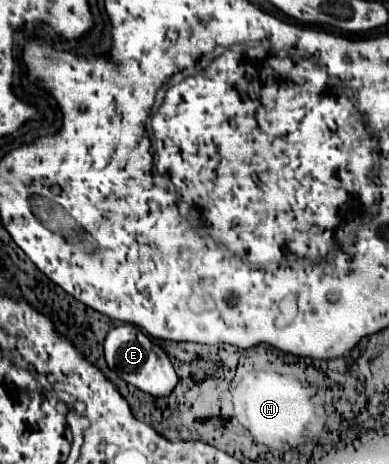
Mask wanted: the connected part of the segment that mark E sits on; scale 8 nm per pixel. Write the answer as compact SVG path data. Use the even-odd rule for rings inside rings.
M132 325L114 327L106 335L106 341L104 341L104 357L106 357L106 365L120 379L124 379L128 385L134 385L152 397L168 397L178 383L178 375L176 375L168 355L162 351L160 345L156 345L138 327L132 327Z

